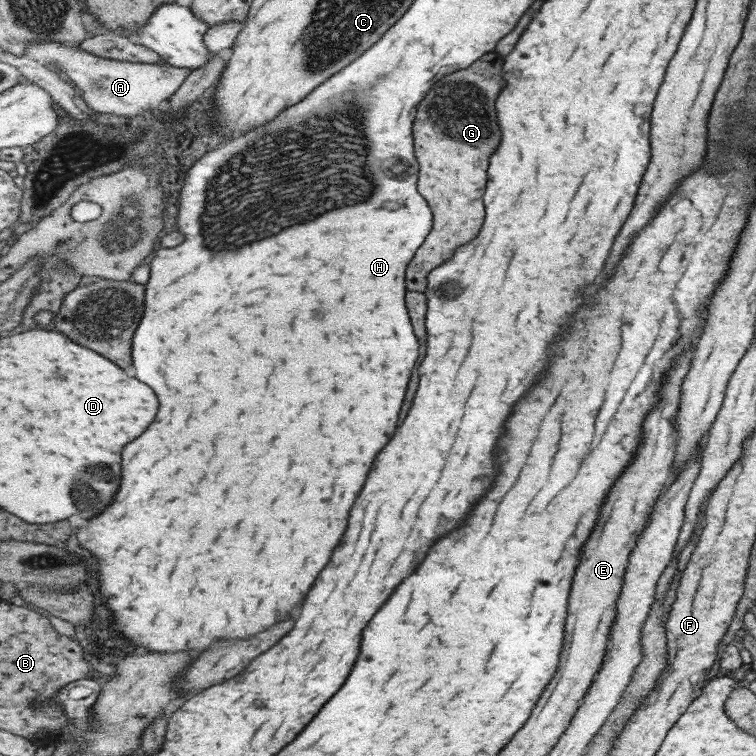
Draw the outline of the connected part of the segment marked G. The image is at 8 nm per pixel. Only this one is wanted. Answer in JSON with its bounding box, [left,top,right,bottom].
[409,51,507,293]

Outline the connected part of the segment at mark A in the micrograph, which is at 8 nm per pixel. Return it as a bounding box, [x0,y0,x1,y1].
[27,42,193,116]

